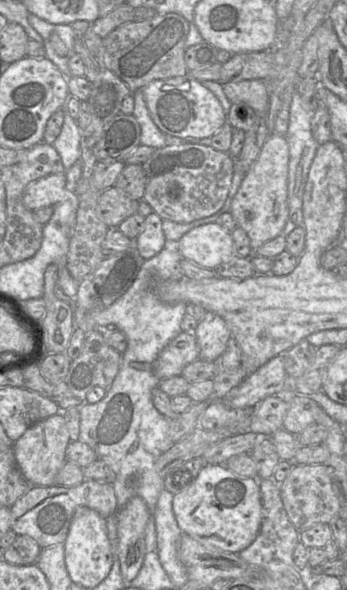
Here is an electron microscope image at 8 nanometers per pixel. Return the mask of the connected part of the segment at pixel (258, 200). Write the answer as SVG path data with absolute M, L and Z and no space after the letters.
M270 135L259 157L246 171L231 203L230 213L238 227L250 238L252 251L281 235L289 216L288 205L289 145L285 136Z

